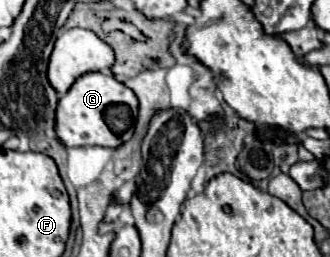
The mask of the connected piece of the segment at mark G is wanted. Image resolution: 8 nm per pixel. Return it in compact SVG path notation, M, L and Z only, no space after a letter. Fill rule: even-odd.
M86 73L76 79L64 97L58 101L56 133L66 147L118 147L134 133L138 117L138 99L132 89L116 81L112 73Z

